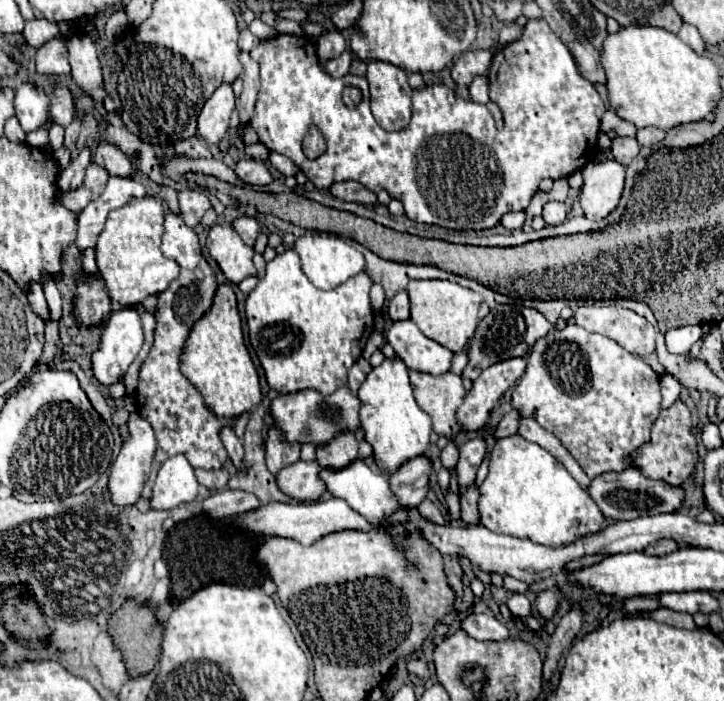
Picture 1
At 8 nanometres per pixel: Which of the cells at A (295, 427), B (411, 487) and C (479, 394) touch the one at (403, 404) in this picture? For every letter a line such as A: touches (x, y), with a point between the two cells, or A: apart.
A: touches (359, 410)
B: touches (405, 461)
C: apart

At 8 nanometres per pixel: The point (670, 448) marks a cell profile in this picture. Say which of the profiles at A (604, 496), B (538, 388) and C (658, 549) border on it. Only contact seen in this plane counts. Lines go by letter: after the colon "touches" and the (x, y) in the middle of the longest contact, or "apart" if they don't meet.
A: touches (654, 479)
B: touches (645, 442)
C: apart

